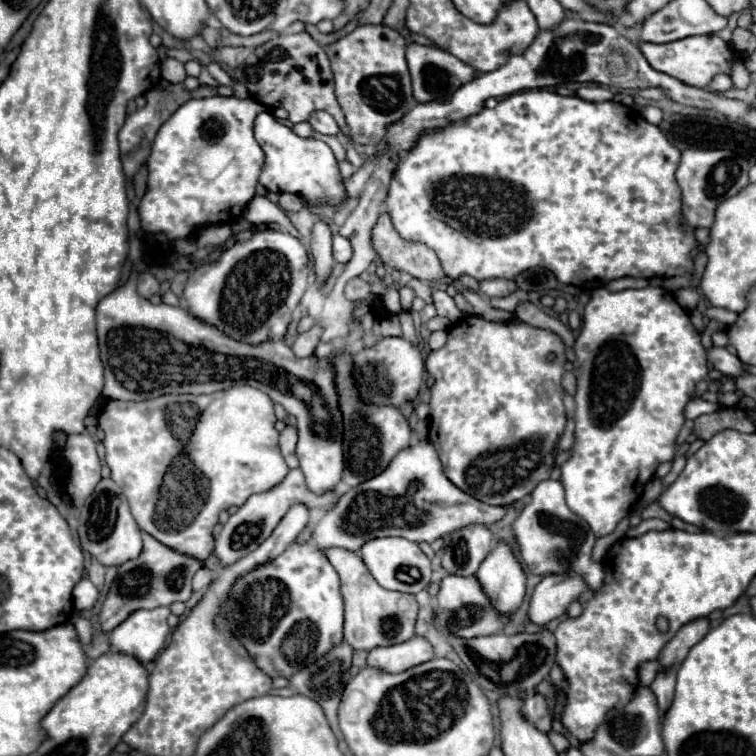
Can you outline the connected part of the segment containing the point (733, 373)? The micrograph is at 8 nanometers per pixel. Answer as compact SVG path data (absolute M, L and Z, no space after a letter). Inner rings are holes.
M711 348L707 350L707 360L713 364L713 368L717 368L721 374L731 376L731 378L739 378L745 374L745 366L743 362L731 354L727 348Z

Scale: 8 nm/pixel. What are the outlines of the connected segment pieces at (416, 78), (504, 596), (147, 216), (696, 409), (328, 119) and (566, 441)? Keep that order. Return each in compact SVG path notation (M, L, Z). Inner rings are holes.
M407 44L407 64L411 70L413 80L413 96L417 102L431 102L431 100L447 100L461 84L469 82L475 76L475 70L455 58L453 54L435 48L435 46L421 46L421 44Z
M505 540L497 542L489 552L489 558L481 562L477 578L503 616L511 616L523 602L525 572Z
M193 98L185 102L157 132L151 158L147 162L149 180L147 180L147 192L139 204L139 218L141 228L145 234L151 234L157 244L167 244L173 238L187 238L191 236L191 230L199 224L221 224L221 222L233 222L235 216L243 212L247 202L255 196L255 184L263 166L263 150L253 138L253 120L255 116L265 110L261 104L257 104L253 98L241 100L241 98ZM205 146L219 146L225 148L223 156L225 160L219 162L219 174L201 174L199 166L195 162L195 150Z
M693 398L687 406L685 406L685 418L689 418L689 420L695 420L697 416L703 416L703 414L711 414L711 412L715 412L715 410L719 410L721 406L719 404L713 404L713 402L705 402L705 400L701 400L701 398Z
M323 110L313 112L313 114L309 116L309 124L313 126L313 130L317 130L317 132L321 132L321 134L337 134L337 132L339 132L339 126L337 126L337 122L333 120L333 116L331 116L329 112L323 112Z
M569 420L565 432L563 432L561 440L559 440L559 448L561 448L561 450L571 450L573 444L575 444L575 422Z

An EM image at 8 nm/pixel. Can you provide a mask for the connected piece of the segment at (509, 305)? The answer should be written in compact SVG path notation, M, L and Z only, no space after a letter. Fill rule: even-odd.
M517 290L517 292L513 292L513 294L505 296L505 298L491 298L489 302L491 302L493 308L501 308L501 310L513 312L515 306L517 306L517 302L521 302L521 300L527 300L527 294L523 290Z

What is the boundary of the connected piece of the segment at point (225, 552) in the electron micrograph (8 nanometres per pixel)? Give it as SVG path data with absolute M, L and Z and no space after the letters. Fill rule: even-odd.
M299 468L291 470L287 474L287 478L275 486L273 490L261 492L261 494L253 494L235 514L229 516L229 520L223 524L221 534L215 540L215 554L219 556L219 560L227 566L237 562L239 558L247 556L251 550L255 550L263 540L269 538L269 534L275 530L275 526L281 522L281 518L287 514L289 506L295 506L297 502L301 502L305 508L313 510L329 510L335 502L337 502L339 494L335 490L329 490L329 494L309 494L309 490L305 490L305 476L301 474Z

